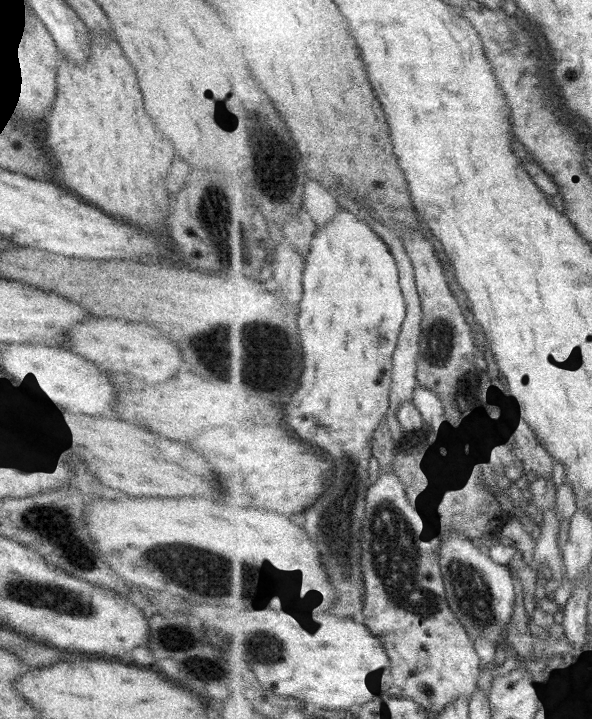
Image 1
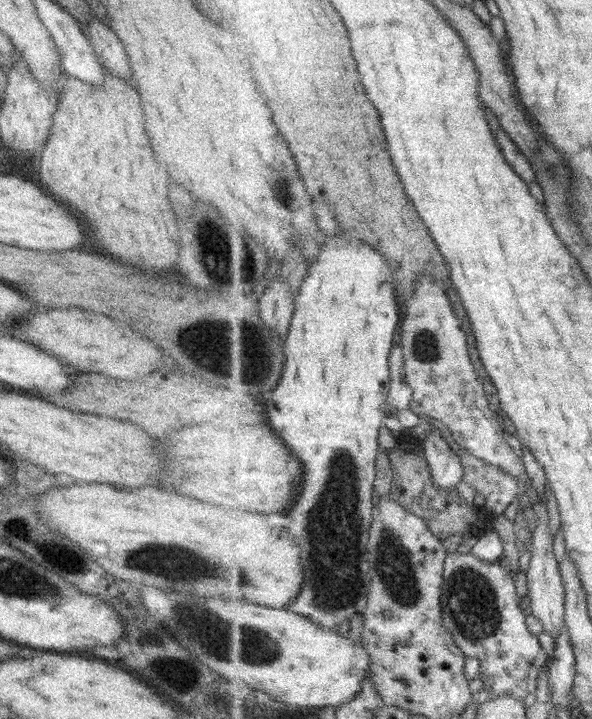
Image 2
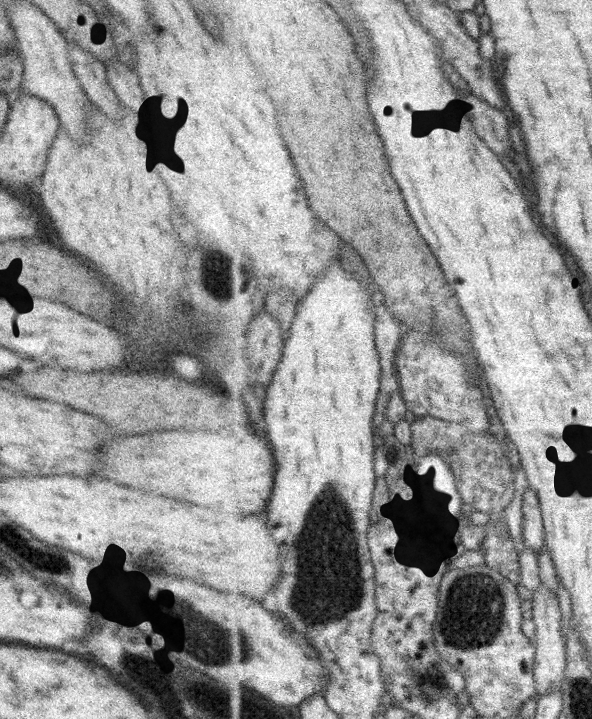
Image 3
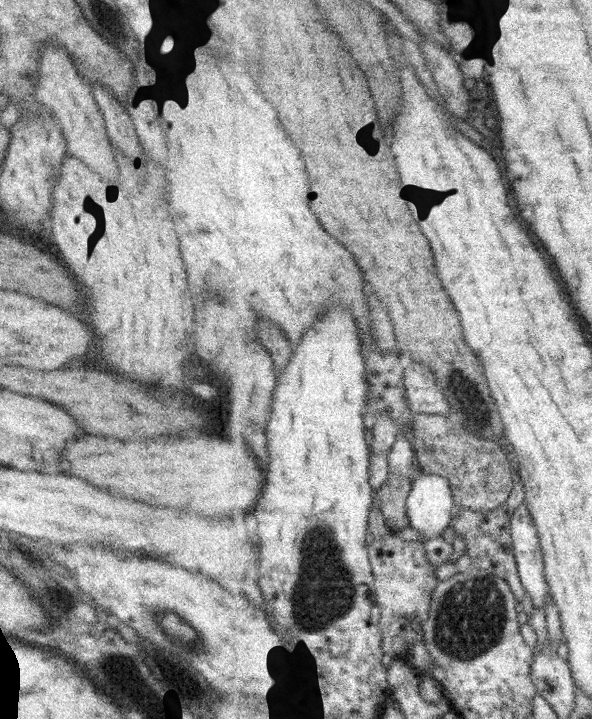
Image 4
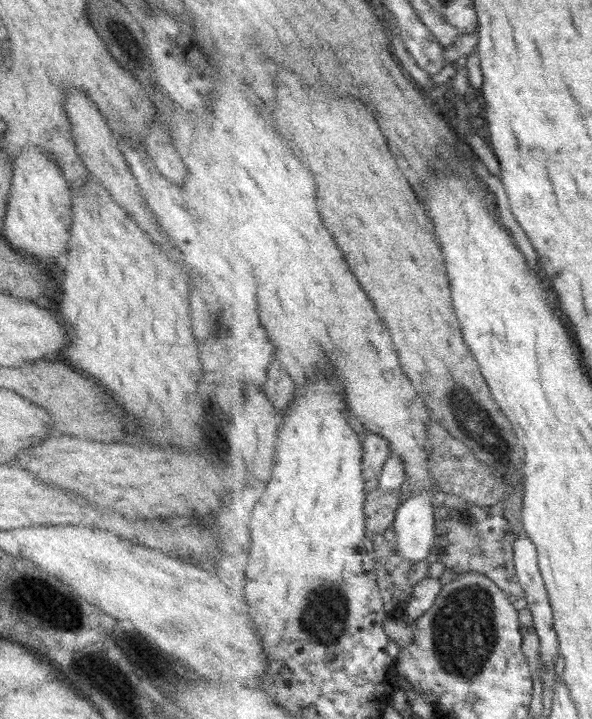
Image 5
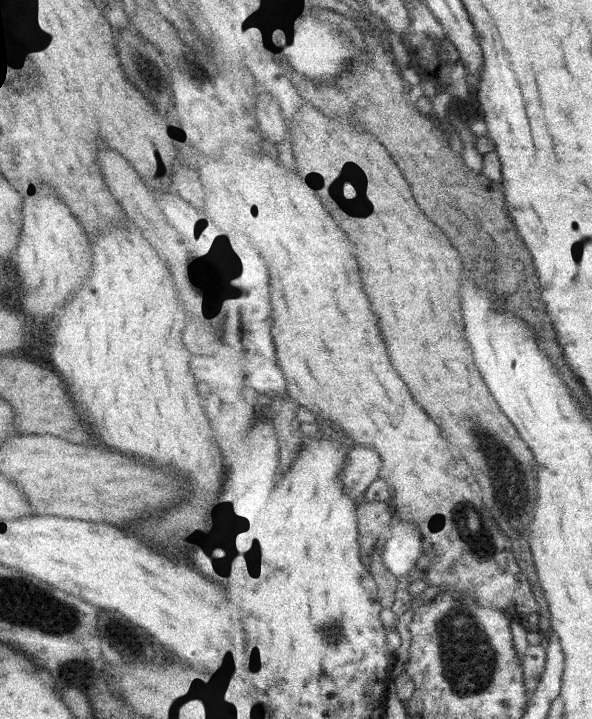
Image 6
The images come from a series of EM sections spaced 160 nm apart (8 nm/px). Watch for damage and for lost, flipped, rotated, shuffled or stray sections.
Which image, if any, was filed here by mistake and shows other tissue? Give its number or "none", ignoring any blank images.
none

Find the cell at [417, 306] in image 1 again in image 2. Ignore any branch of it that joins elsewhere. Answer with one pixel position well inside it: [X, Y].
[401, 394]

